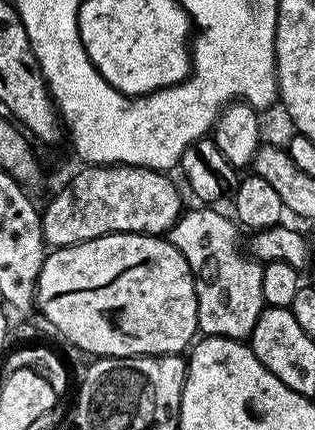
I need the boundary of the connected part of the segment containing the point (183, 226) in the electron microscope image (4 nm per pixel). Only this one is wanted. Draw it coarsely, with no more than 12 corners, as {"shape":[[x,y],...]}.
{"shape":[[184,210],[169,242],[195,278],[198,330],[246,340],[263,264],[234,218]]}

